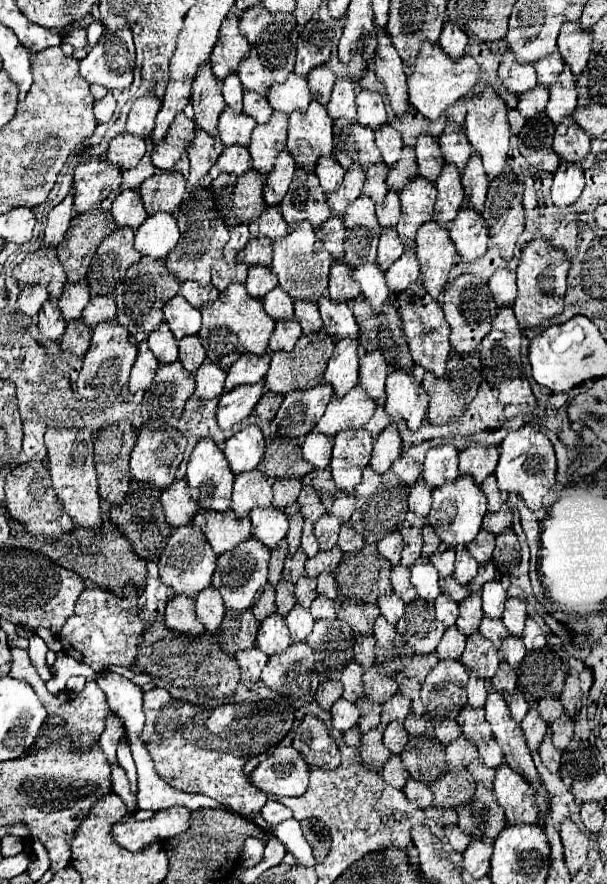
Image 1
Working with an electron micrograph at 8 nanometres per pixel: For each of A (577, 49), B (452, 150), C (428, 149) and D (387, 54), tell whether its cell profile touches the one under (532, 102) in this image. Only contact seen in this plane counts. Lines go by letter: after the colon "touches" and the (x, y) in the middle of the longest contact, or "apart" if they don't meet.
A: apart
B: apart
C: apart
D: apart

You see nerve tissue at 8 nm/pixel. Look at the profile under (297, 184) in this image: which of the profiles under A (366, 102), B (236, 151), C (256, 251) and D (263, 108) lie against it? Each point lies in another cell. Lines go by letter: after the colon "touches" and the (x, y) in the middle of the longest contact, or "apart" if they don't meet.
A: apart
B: apart
C: apart
D: apart

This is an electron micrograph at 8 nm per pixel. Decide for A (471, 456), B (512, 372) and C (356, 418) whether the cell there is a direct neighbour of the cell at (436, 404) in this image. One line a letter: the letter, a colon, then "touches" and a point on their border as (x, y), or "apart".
A: apart
B: touches (480, 362)
C: apart

